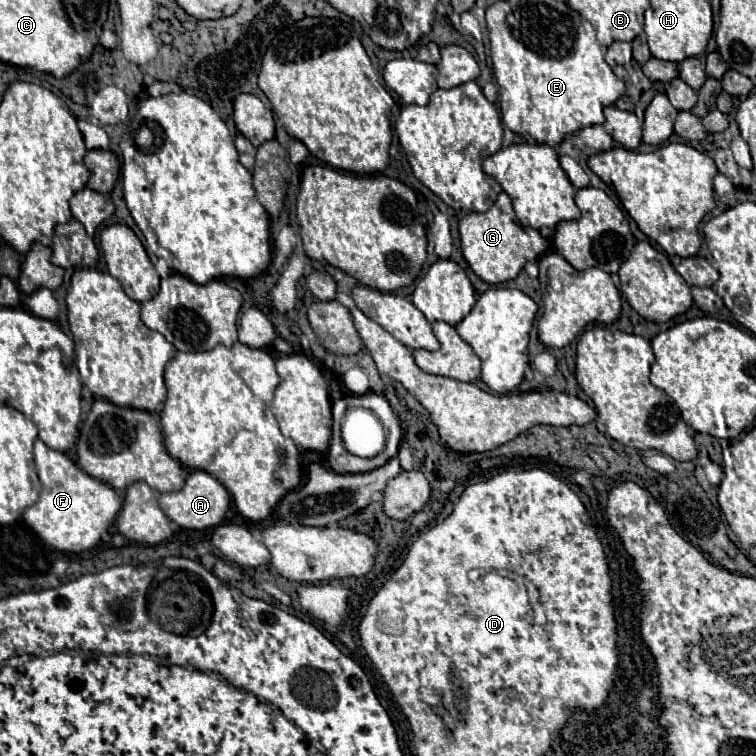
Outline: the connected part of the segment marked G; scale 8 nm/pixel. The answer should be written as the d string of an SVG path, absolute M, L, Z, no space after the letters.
M504 191L498 195L496 203L486 213L468 213L466 217L462 217L458 223L458 233L460 233L462 253L470 269L482 281L492 285L514 279L526 261L540 259L548 249L548 241L536 229L524 227L518 221L512 209L512 199Z

